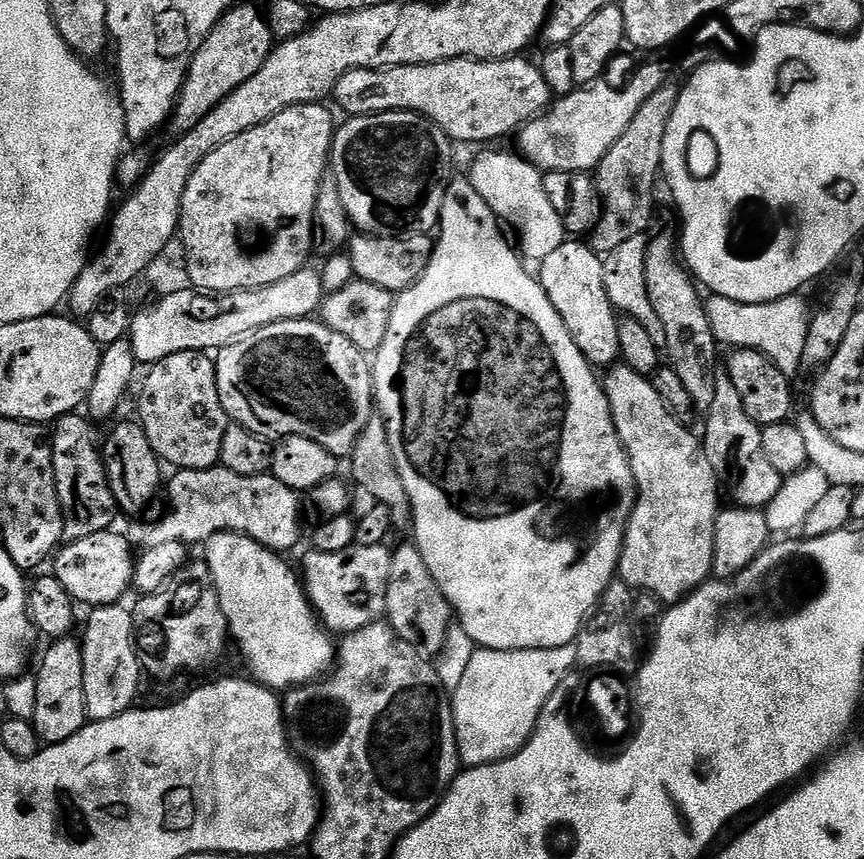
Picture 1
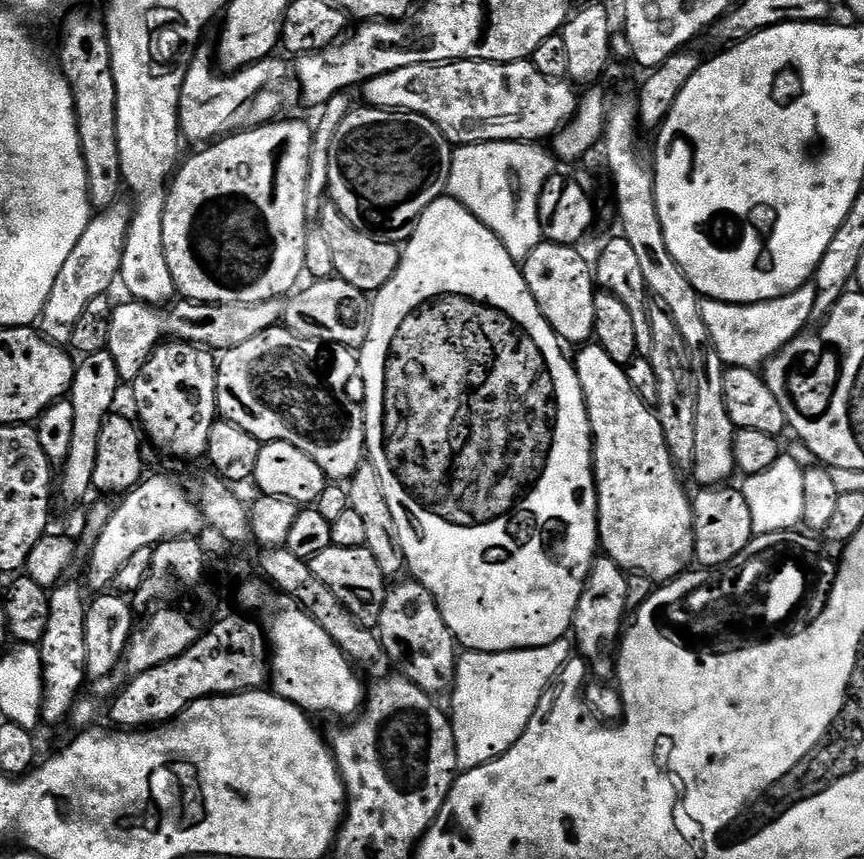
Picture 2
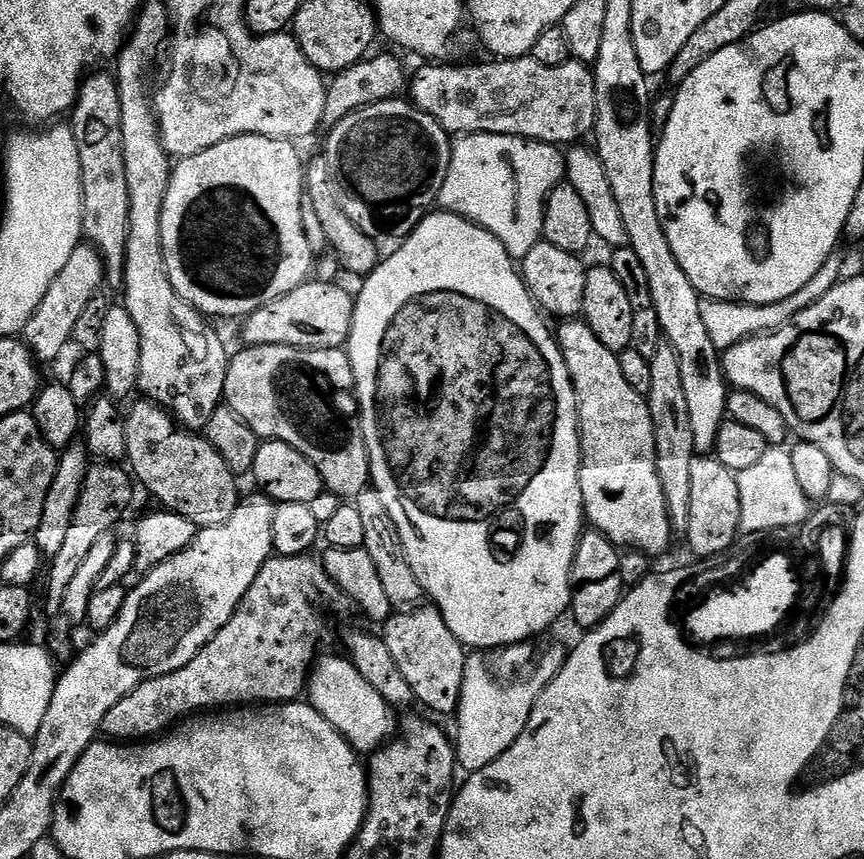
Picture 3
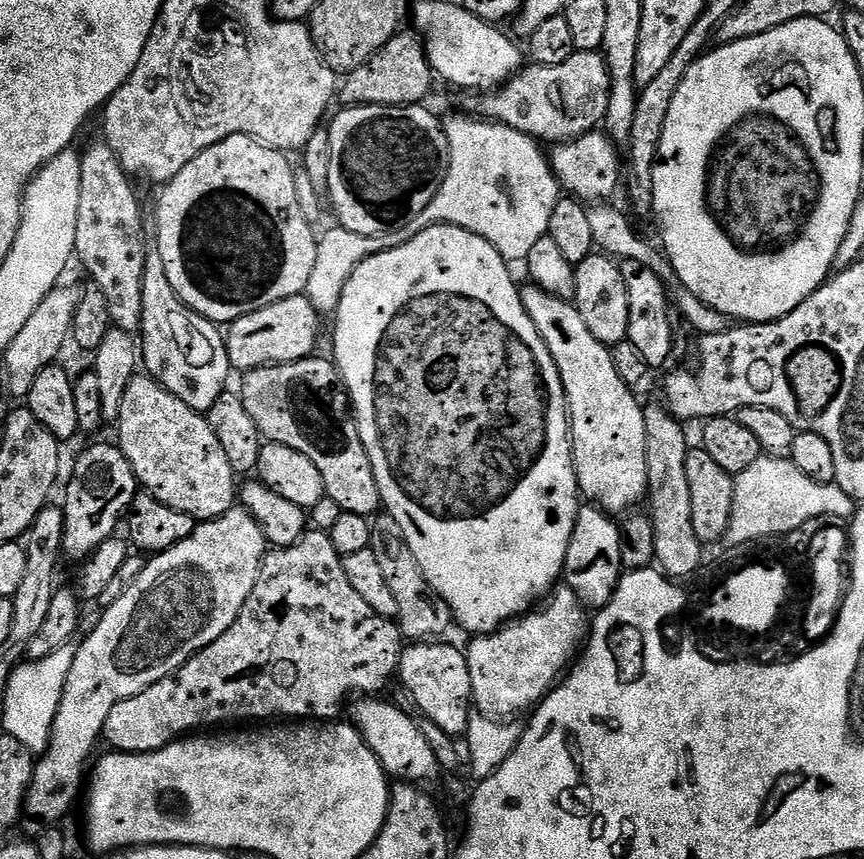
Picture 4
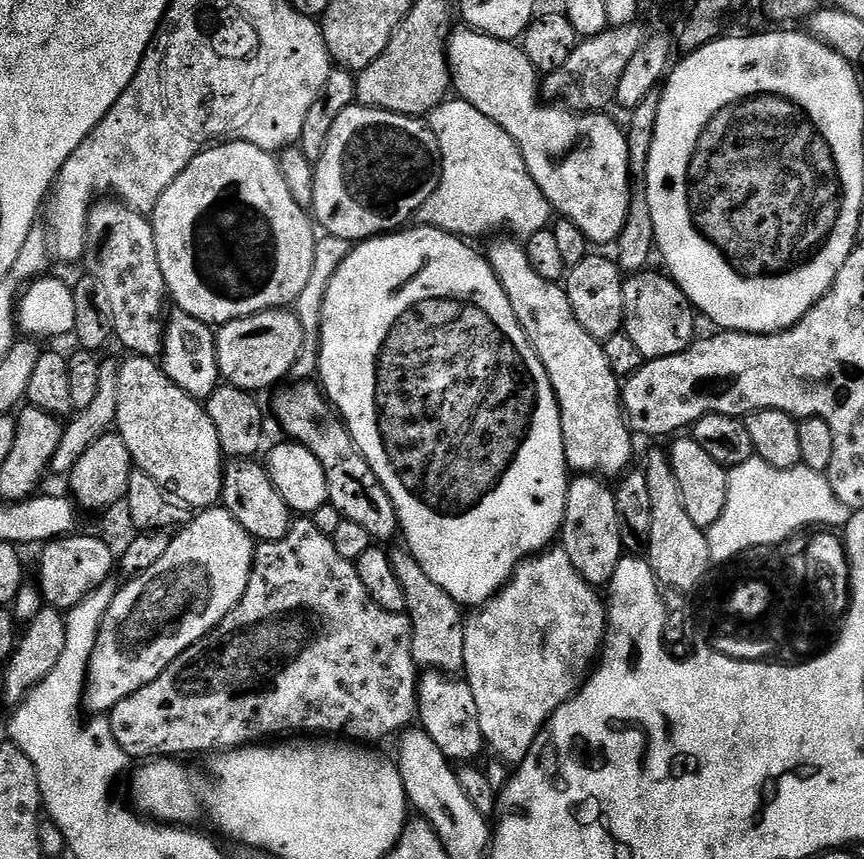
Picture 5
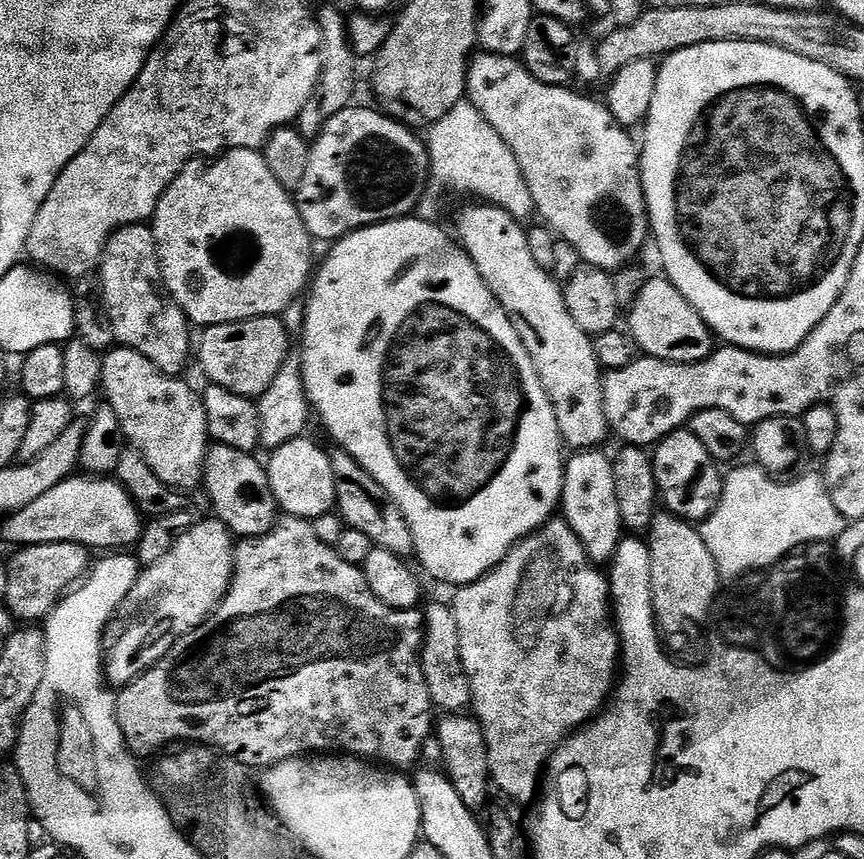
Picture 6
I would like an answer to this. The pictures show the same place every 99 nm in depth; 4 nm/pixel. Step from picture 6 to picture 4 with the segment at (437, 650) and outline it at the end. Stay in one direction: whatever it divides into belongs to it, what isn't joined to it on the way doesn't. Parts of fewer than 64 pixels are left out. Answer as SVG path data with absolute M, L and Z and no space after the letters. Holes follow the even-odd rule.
M380 514L372 520L372 549L378 558L382 575L385 576L390 590L398 605L395 621L400 625L400 635L408 642L432 642L444 638L451 628L454 628L450 606L426 582L426 574L422 574L422 566L418 566L418 558L410 554L410 546L402 534L402 526L394 522L387 514Z

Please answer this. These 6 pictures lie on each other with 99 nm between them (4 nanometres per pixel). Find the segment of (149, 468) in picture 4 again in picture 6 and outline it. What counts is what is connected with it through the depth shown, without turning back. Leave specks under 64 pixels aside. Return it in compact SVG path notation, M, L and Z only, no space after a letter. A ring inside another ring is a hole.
M113 347L111 350L103 353L102 359L104 361L104 365L102 366L102 378L100 379L102 396L108 399L105 400L107 407L112 408L114 414L118 414L118 422L122 422L125 441L127 441L131 447L135 448L137 452L141 452L141 454L144 455L146 462L150 462L150 470L154 470L154 474L158 474L158 478L161 478L167 485L181 490L189 490L188 488L192 488L195 485L197 487L204 478L204 460L208 457L210 447L210 437L208 427L206 426L206 410L204 409L204 401L201 393L199 391L195 392L195 390L187 384L187 379L177 378L175 376L163 376L154 366L154 362L142 358L142 354L138 354L129 348Z

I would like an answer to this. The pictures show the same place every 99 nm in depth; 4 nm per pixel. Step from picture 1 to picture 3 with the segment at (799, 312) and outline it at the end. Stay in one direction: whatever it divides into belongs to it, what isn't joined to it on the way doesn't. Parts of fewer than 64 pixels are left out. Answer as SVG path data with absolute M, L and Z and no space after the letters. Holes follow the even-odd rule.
M834 254L822 266L822 270L818 270L818 274L814 274L814 278L810 278L810 282L802 286L802 290L798 290L798 294L790 294L790 298L782 298L782 302L737 304L734 300L701 299L702 319L706 325L706 331L710 333L710 342L714 342L714 346L718 349L727 350L738 342L749 340L751 336L777 332L779 328L789 324L799 312L814 306L814 302L818 302L822 294L826 294L835 284L840 283L845 275L843 272L844 260L840 254Z

